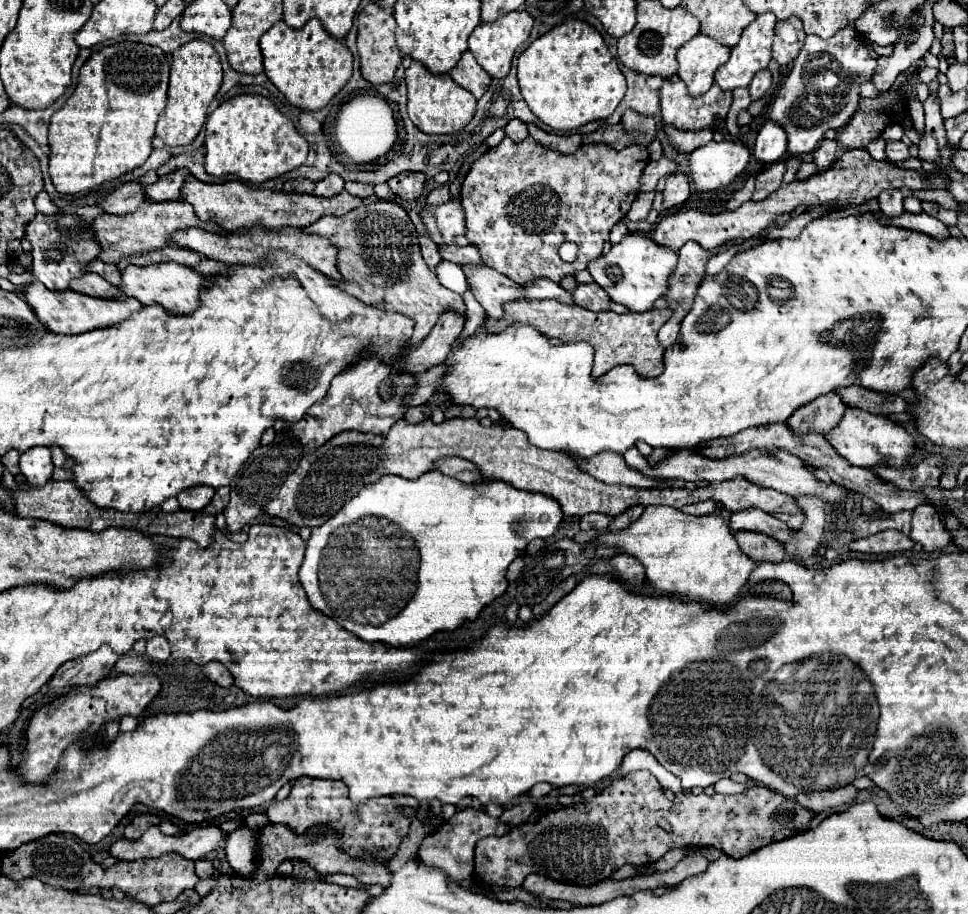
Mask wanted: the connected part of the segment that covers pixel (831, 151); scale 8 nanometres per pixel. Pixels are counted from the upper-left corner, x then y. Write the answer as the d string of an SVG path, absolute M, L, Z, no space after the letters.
M824 139L818 149L814 151L814 165L818 167L818 171L826 171L834 161L836 161L836 141L832 139Z

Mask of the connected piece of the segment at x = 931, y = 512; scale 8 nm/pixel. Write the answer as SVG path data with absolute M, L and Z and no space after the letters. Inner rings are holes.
M924 503L912 511L910 539L924 545L924 551L940 551L950 543L948 531L944 531L940 515L934 505Z

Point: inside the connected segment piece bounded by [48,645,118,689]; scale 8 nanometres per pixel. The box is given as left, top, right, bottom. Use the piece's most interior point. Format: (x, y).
(88, 670)

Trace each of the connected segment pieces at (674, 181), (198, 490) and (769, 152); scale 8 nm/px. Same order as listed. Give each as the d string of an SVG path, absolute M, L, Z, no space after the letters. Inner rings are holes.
M684 173L668 175L662 195L664 195L662 209L670 209L670 207L676 207L676 205L684 203L690 197L690 181L688 181L688 177Z
M194 485L192 489L184 489L184 493L178 493L178 503L182 509L188 509L188 511L200 511L204 509L210 499L214 495L214 489L212 487L204 487L204 485Z
M766 121L756 137L754 157L766 165L780 161L786 155L786 133L774 121Z

